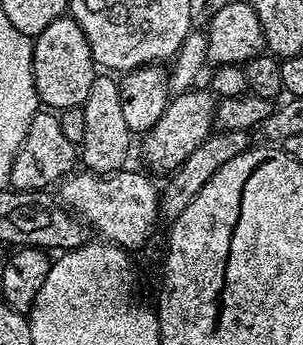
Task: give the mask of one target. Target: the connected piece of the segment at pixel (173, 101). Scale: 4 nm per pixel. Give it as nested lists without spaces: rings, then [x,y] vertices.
[[[194,88],[172,95],[163,116],[159,116],[155,125],[143,135],[145,143],[141,146],[141,154],[150,166],[148,169],[164,172],[177,170],[179,164],[183,164],[183,160],[187,160],[187,156],[191,156],[191,152],[195,152],[195,148],[199,148],[199,144],[203,144],[203,140],[214,133],[217,103],[218,99],[205,88]]]

